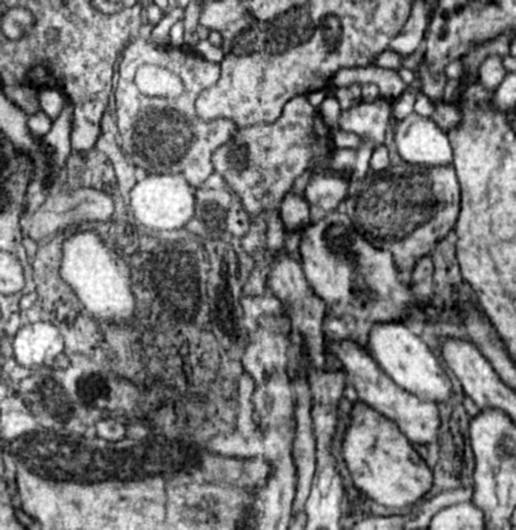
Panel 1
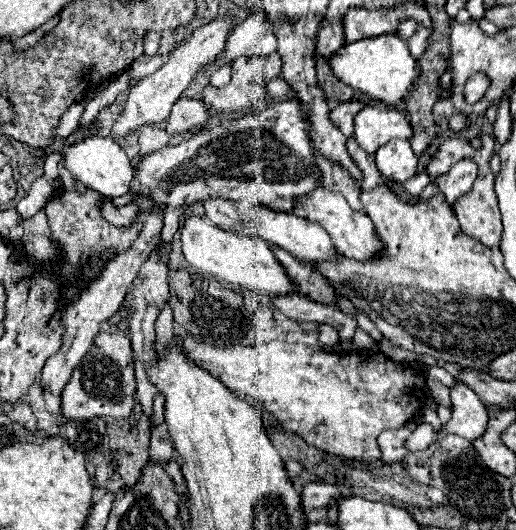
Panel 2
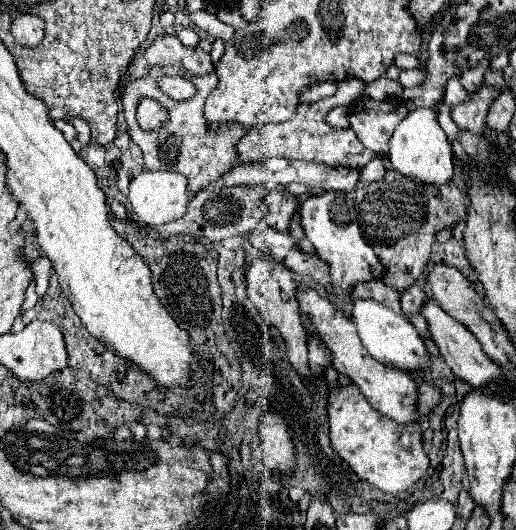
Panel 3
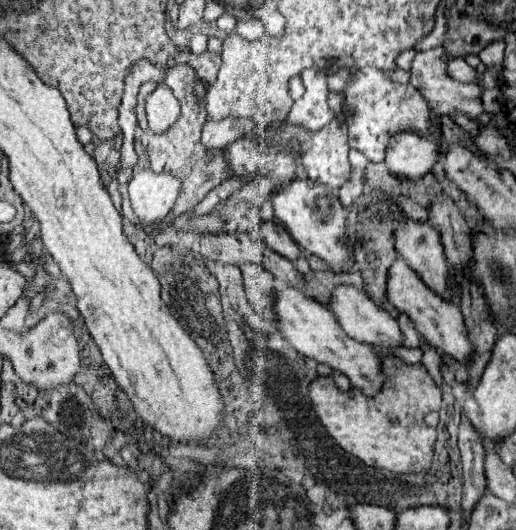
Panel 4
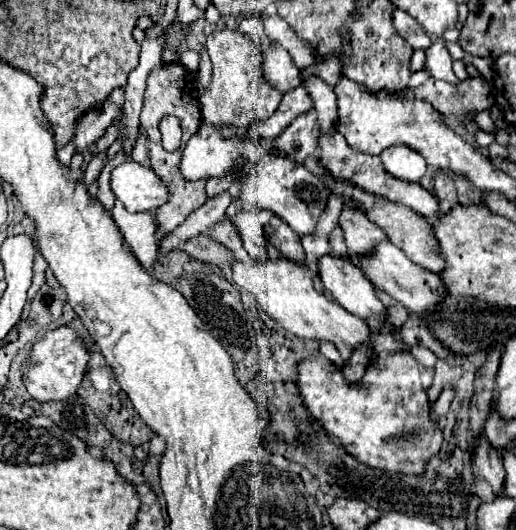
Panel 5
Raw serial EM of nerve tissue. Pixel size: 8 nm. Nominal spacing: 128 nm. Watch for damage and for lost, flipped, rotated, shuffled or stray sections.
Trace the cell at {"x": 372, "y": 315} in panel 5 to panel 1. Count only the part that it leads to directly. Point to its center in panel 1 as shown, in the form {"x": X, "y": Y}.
{"x": 402, "y": 356}

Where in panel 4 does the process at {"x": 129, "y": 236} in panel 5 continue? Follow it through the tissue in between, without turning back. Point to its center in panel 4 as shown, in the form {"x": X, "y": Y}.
{"x": 113, "y": 189}

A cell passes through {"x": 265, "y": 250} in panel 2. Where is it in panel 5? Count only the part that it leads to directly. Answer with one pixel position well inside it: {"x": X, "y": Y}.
{"x": 285, "y": 291}

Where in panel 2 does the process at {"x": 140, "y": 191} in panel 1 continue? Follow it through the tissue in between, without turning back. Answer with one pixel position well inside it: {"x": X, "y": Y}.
{"x": 97, "y": 162}

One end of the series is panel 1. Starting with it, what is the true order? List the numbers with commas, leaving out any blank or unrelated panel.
1, 3, 4, 5, 2

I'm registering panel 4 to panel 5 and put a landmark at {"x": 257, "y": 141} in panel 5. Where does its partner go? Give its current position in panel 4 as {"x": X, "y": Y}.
{"x": 263, "y": 143}

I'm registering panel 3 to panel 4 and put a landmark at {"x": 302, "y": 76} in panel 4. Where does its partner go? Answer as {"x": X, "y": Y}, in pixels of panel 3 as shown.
{"x": 304, "y": 79}

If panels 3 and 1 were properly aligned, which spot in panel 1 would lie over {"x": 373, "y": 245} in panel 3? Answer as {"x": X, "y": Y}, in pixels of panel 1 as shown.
{"x": 366, "y": 247}

